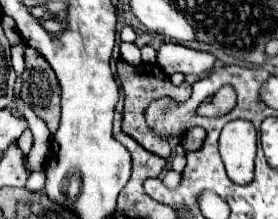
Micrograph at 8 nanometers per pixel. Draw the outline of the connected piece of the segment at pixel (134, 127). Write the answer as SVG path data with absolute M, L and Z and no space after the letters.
M117 60L117 74L119 74L119 80L121 80L121 86L123 86L123 94L125 94L125 110L123 110L123 132L129 134L131 138L135 138L145 150L161 156L161 158L169 158L171 156L171 146L169 142L155 134L147 122L145 122L145 110L151 102L163 98L163 96L169 96L171 100L175 102L185 102L189 96L191 96L191 84L189 82L183 82L181 86L173 86L171 80L155 66L155 64L139 64L139 66L131 66L123 60Z

